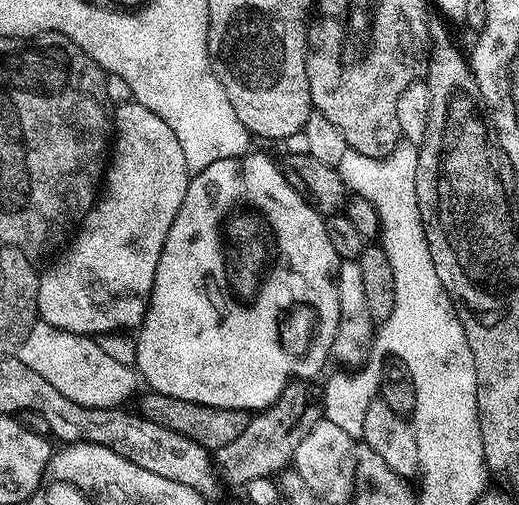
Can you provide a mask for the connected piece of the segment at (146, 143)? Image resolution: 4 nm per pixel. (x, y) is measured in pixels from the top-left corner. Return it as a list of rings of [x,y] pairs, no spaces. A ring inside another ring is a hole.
[[[135,100],[117,105],[114,110],[114,141],[110,146],[110,161],[102,179],[102,189],[75,231],[70,245],[63,251],[64,258],[57,257],[57,262],[40,274],[39,317],[54,328],[75,334],[99,336],[135,331],[148,310],[146,300],[152,295],[162,244],[166,244],[170,224],[174,224],[174,216],[178,216],[178,208],[182,208],[182,196],[186,196],[189,177],[182,144],[178,136],[172,134],[172,127],[165,126],[163,118],[157,118],[150,108]]]

